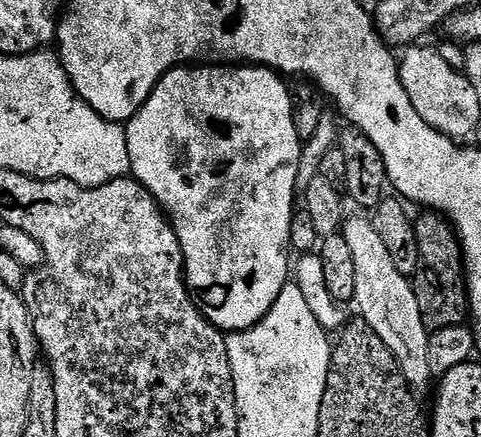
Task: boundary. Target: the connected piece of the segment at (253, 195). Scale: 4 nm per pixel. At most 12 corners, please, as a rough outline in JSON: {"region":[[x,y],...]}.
{"region":[[170,69],[130,176],[224,334],[289,281],[303,142],[273,69]]}

